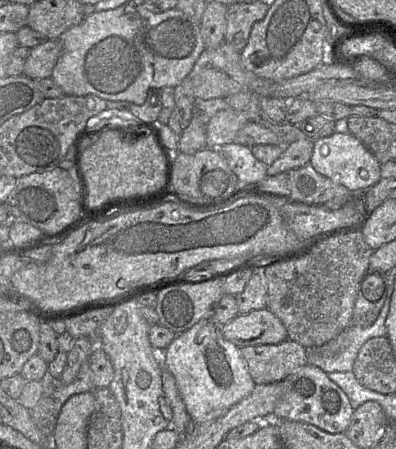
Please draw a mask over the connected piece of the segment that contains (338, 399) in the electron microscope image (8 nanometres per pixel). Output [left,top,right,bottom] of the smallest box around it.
[271,364,354,433]

